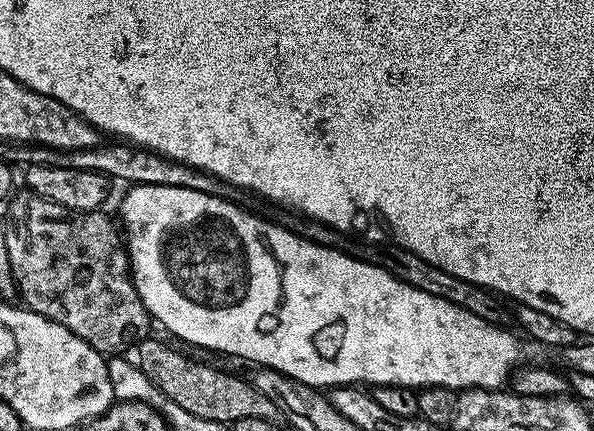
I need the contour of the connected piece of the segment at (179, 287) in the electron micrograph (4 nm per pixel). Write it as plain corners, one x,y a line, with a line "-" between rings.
135,184
129,189
130,193
122,200
122,220
120,219
121,227
124,229
124,243
128,249
130,257
130,275
134,278
134,289
138,292
138,297
142,299
142,305
145,306
147,312
155,321
158,320
171,332
174,336
179,336
186,344
195,344
198,348
207,348
210,352
223,352
226,356
239,356
242,360
251,360
252,363
258,364
254,366
261,366
262,368
271,368
277,372
283,372
284,375
290,376
293,380
304,382
310,388
317,388
319,390
329,390
337,388
339,384
348,384
351,386
388,386
389,388
413,388
421,390
423,388
453,388
455,390
465,390
468,388
493,388
495,390
501,389
502,384
513,377
516,369
523,363
534,362
541,352
544,352
543,345
535,344
533,342
526,342
523,346
516,337
513,336
513,331
510,328
499,328
496,324
489,324
484,322
484,318
476,318
476,314
468,314
468,310
460,310
460,306
452,306
452,302
444,302
444,298
432,298
432,294
424,294
424,290
416,290
416,286
408,286
404,282
400,282
400,278
396,278
392,274
388,274
376,264
370,263
369,259
362,258
357,260
354,256
349,256
346,252
337,252
339,249
334,246
327,246
325,244
316,244
312,240
307,240
306,237
298,235
297,231
286,228
281,228
278,224
273,224
270,220
261,220
258,216
253,216
250,212
245,212
242,208
237,208
236,205
230,201
230,198
223,198
221,196
213,196
212,194
204,194
200,190
188,190
180,186
152,186
151,184

